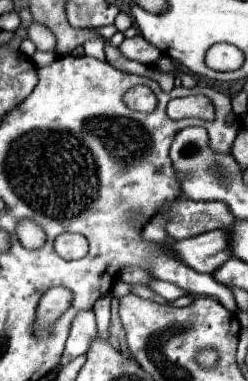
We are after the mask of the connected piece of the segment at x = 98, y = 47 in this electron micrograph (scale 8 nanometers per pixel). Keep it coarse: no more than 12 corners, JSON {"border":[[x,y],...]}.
{"border":[[93,37],[83,43],[85,55],[106,60],[104,39]]}

